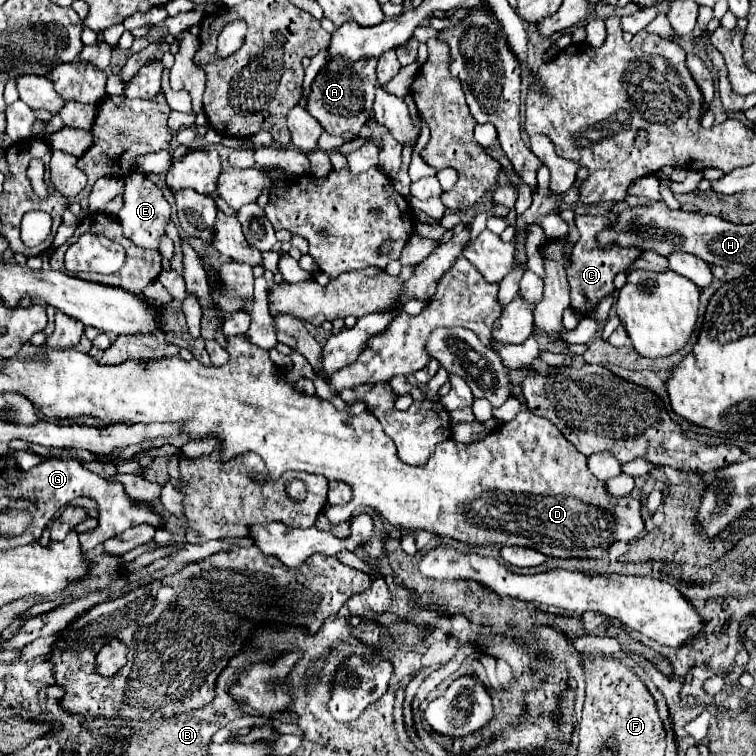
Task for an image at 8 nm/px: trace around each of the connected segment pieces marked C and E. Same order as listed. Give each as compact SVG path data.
M578 215L576 217L576 227L580 229L580 241L574 245L572 249L572 263L568 265L564 255L562 255L562 241L548 241L546 247L542 247L542 255L550 255L552 259L558 259L566 265L568 271L568 283L570 283L570 297L572 297L572 307L576 311L582 313L590 313L598 301L602 297L606 297L608 293L614 293L614 277L622 271L628 269L628 265L638 259L640 251L634 251L634 247L612 247L602 251L596 243L594 243L594 233L602 231L602 227L610 227L610 221L604 217L586 217L586 215Z
M132 171L130 175L124 177L126 181L126 191L124 191L124 205L118 213L118 219L124 227L124 235L136 243L138 247L144 249L158 249L158 239L164 233L164 225L170 221L170 205L164 199L162 191L150 181L146 179L142 173Z

